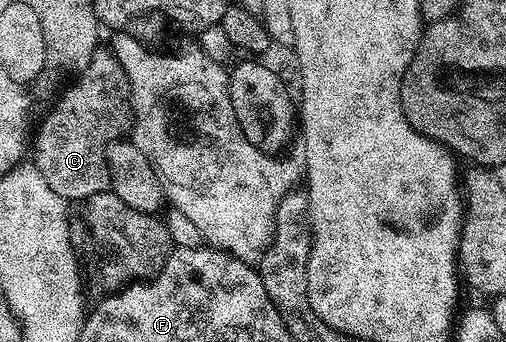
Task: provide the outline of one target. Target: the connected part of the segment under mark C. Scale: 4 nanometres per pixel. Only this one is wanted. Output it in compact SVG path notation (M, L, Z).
M99 49L83 71L77 72L74 84L62 95L62 100L46 115L42 124L37 124L32 139L32 162L44 173L44 181L54 192L68 201L85 201L89 195L107 190L110 178L108 166L108 140L106 141L106 119L118 123L128 115L128 84L126 74L113 50Z

